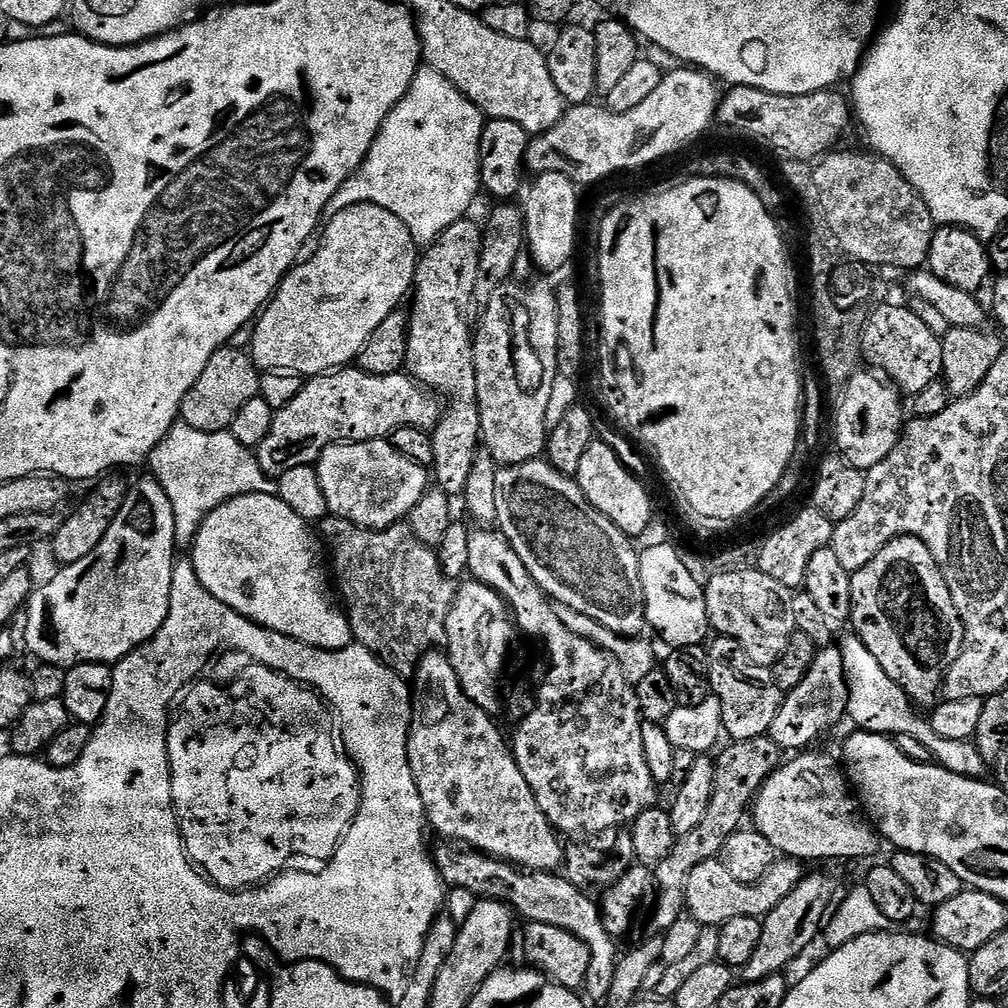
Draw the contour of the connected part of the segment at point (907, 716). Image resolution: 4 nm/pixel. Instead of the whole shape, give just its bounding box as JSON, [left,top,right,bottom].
[838,632,986,778]

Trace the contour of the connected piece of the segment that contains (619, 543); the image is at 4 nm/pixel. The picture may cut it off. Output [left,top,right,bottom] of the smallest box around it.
[494,458,645,636]

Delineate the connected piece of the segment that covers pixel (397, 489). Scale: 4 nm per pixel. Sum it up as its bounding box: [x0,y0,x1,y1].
[314,439,430,528]

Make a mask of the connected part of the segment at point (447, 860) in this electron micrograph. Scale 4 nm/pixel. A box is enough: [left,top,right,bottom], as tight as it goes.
[434,842,618,1001]

